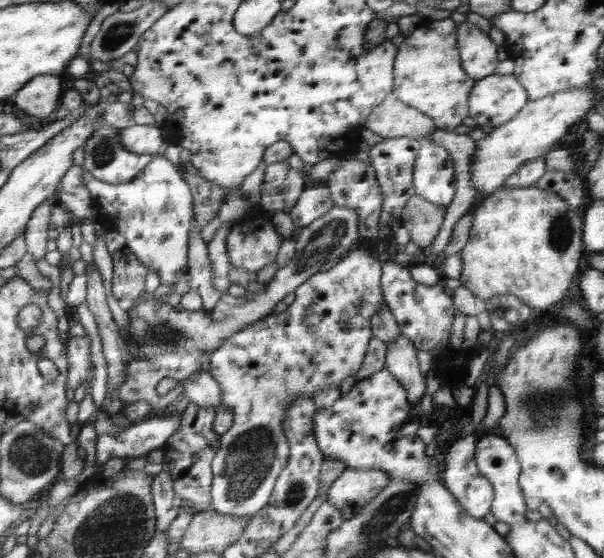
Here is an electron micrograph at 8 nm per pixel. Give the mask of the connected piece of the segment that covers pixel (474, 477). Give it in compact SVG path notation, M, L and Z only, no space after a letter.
M468 434L464 438L458 438L444 447L444 478L445 486L458 498L458 502L465 507L466 513L474 518L482 519L488 512L491 512L492 501L494 500L494 488L490 480L480 474L476 463L478 438L474 434Z

